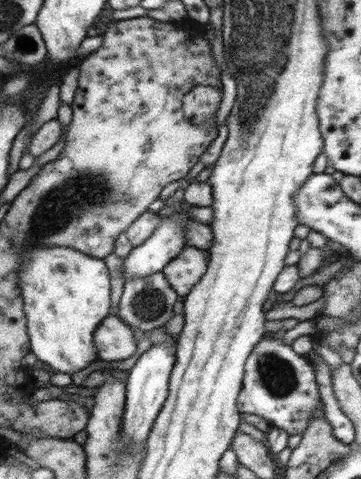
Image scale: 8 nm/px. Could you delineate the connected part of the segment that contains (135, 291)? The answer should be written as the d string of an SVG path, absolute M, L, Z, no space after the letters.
M163 272L135 277L123 286L118 315L129 326L150 332L174 316L173 307L180 300Z

